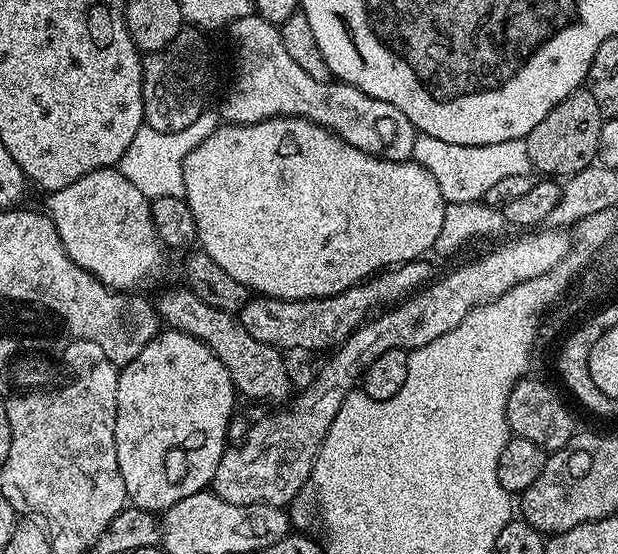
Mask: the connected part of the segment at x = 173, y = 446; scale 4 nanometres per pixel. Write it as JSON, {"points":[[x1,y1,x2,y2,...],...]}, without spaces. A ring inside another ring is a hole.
{"points":[[170,329,160,330,159,334,129,361,127,367,119,371,117,381,117,425,115,426,115,440,117,441,117,465,121,469,121,477,125,481,125,493,130,506,139,507,143,511,162,513,168,511,177,501,185,501,185,497,193,497,193,493,206,491,211,486,211,478,215,476,217,465,221,461,223,452,228,446,227,427,231,424,231,416,236,410,235,399,237,392,234,383,231,382,231,374,221,365,221,361,207,348,197,337,189,337,180,331]]}

